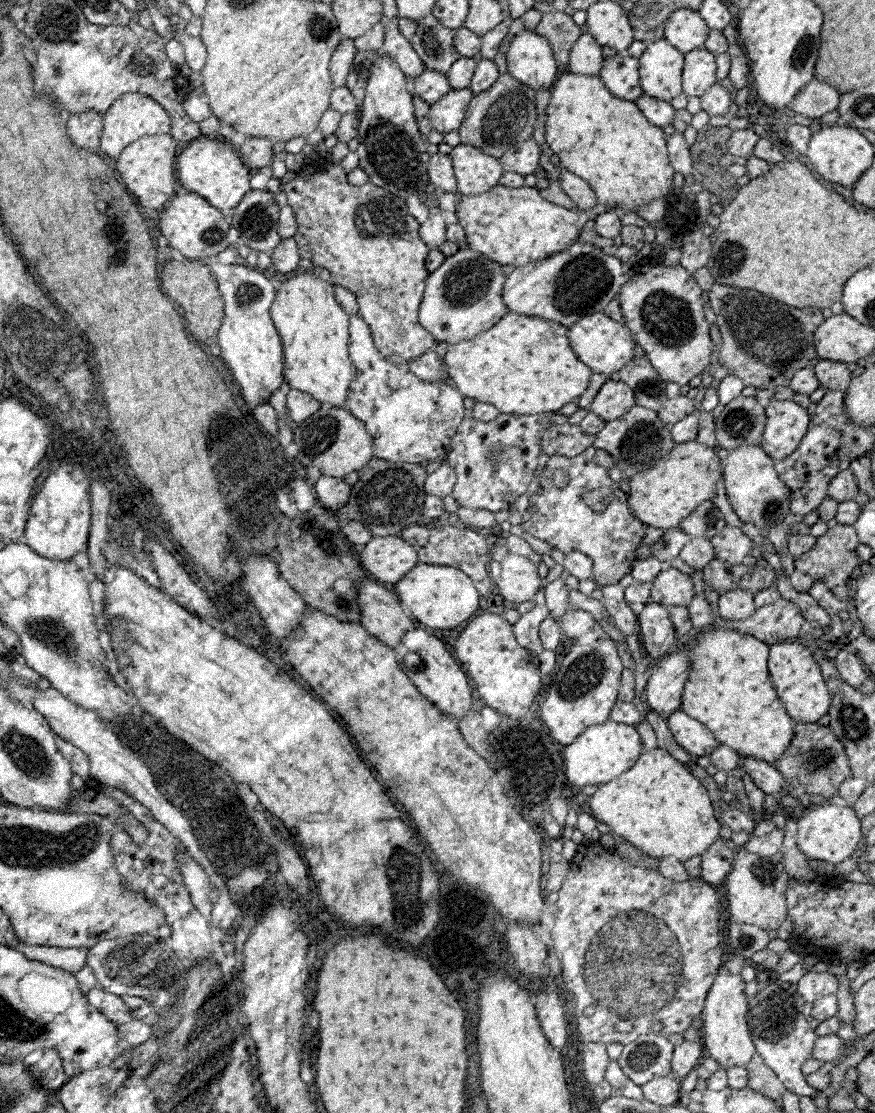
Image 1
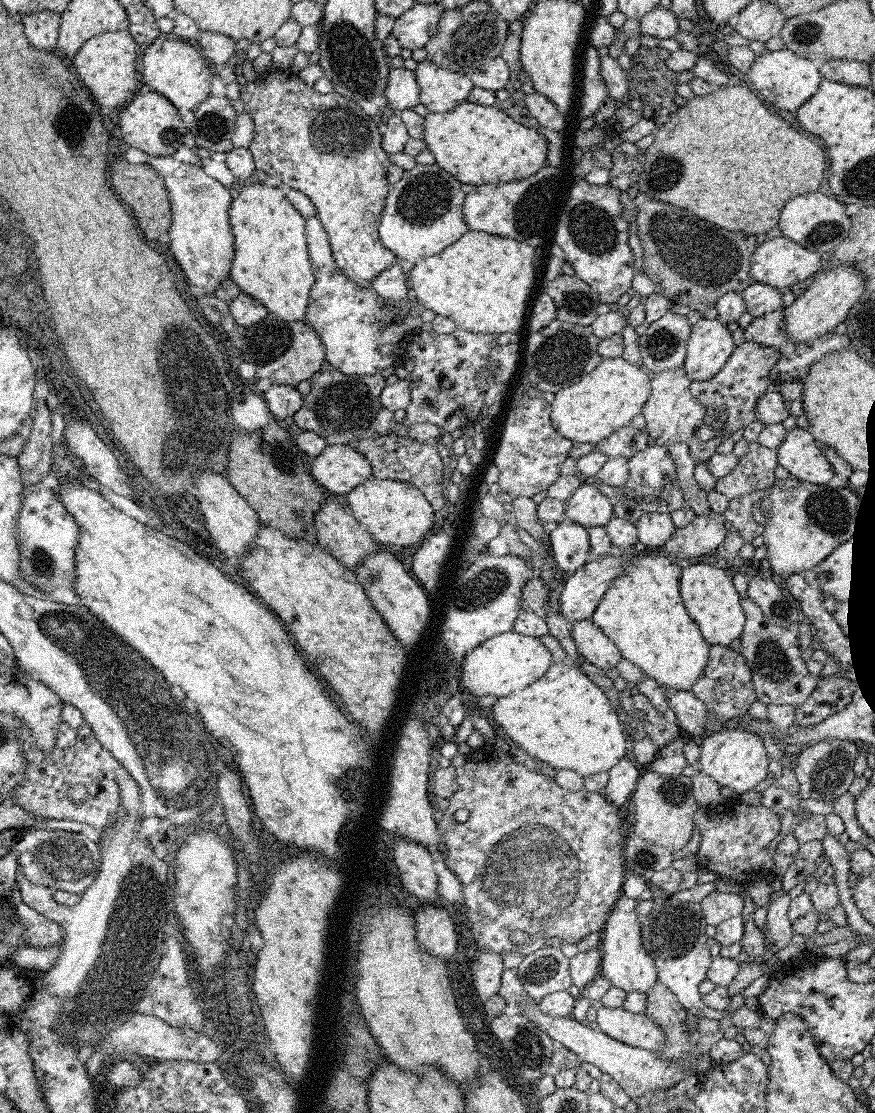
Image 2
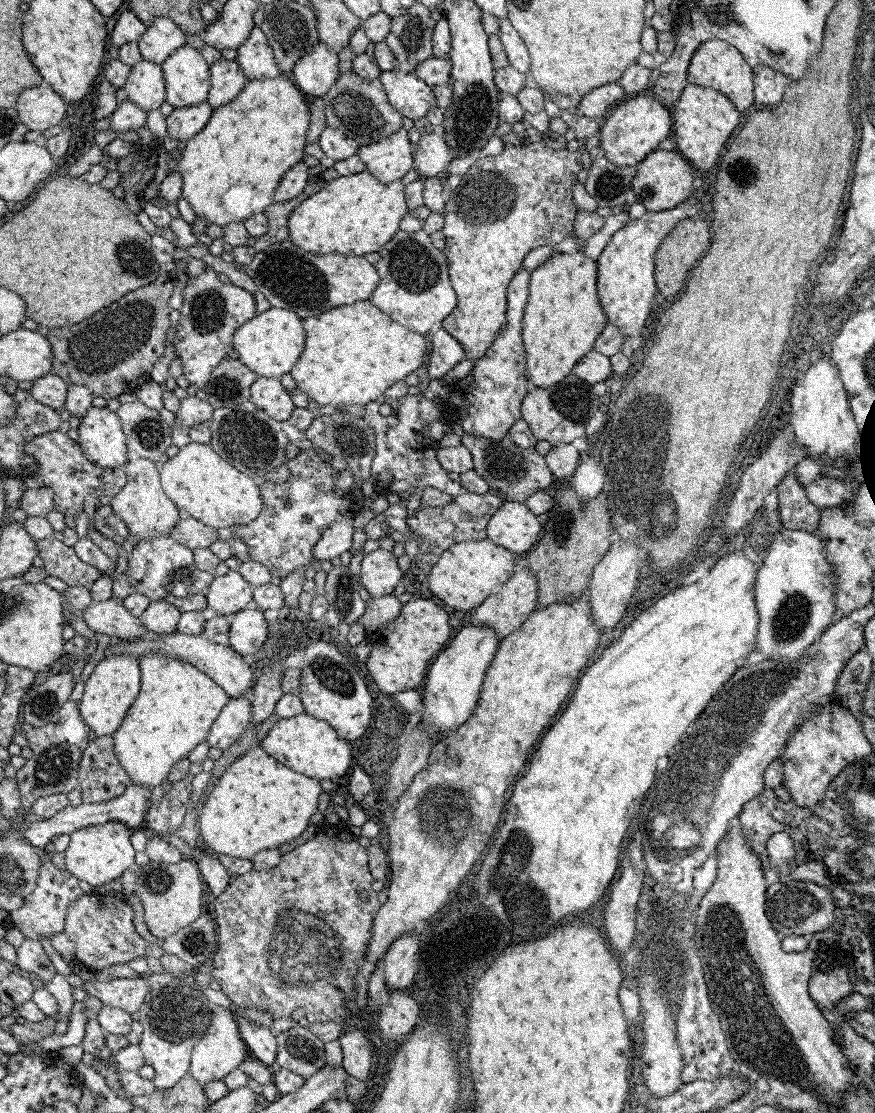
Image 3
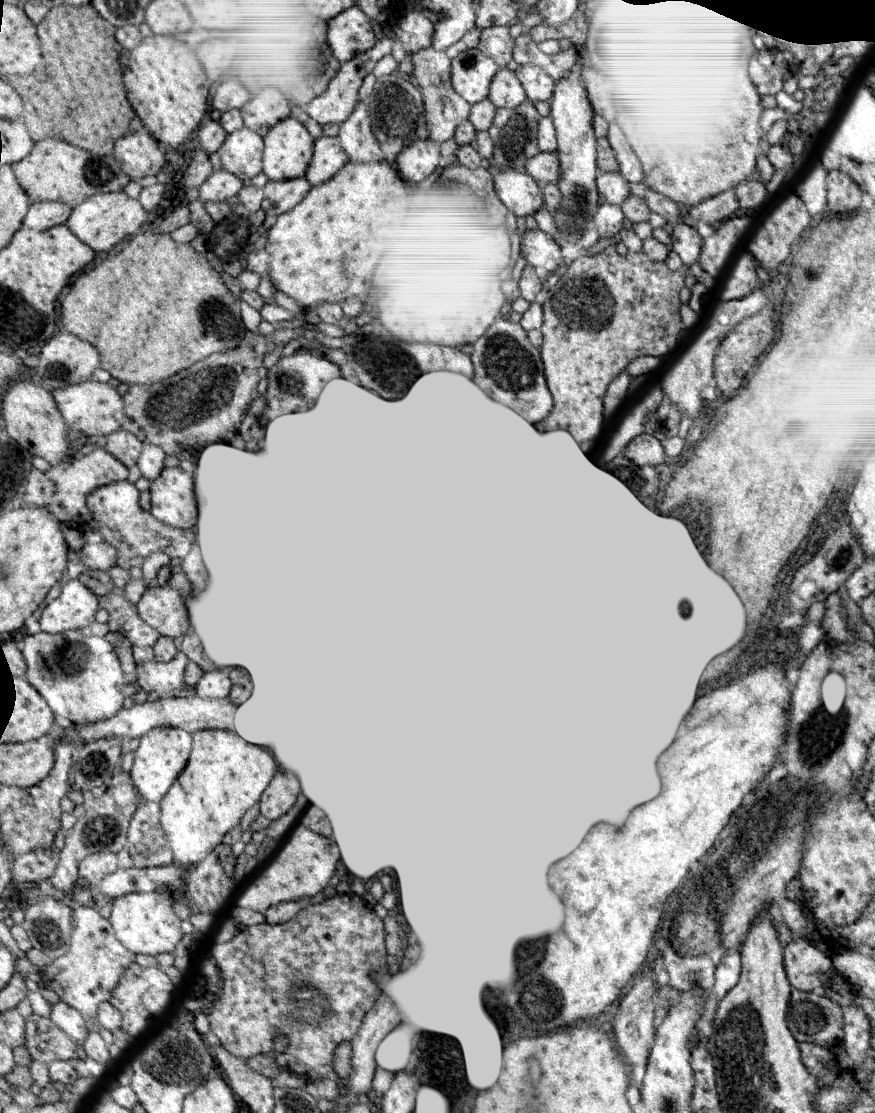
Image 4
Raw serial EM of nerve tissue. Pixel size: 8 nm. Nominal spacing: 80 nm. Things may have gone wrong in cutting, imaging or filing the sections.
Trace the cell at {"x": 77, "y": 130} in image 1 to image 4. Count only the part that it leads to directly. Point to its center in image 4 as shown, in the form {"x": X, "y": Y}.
{"x": 842, "y": 196}

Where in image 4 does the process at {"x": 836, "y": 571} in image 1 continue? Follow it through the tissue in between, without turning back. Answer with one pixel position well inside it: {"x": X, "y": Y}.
{"x": 123, "y": 619}

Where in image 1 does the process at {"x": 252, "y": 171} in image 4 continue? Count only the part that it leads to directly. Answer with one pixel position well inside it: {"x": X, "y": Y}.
{"x": 699, "y": 71}

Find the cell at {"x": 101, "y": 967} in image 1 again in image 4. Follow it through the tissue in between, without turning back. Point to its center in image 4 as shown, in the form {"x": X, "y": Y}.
{"x": 811, "y": 1019}

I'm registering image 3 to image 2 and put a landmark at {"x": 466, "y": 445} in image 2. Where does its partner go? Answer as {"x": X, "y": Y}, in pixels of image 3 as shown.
{"x": 384, "y": 511}

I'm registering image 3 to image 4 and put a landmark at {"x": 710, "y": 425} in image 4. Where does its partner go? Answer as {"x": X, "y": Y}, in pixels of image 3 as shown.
{"x": 654, "y": 333}

